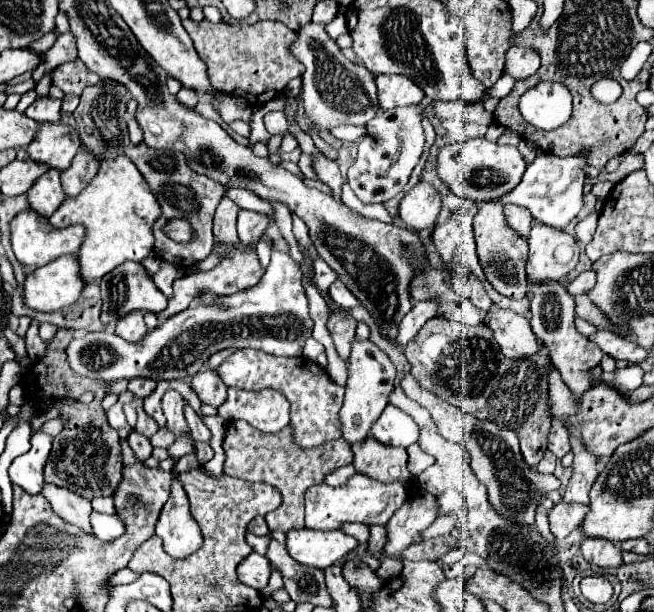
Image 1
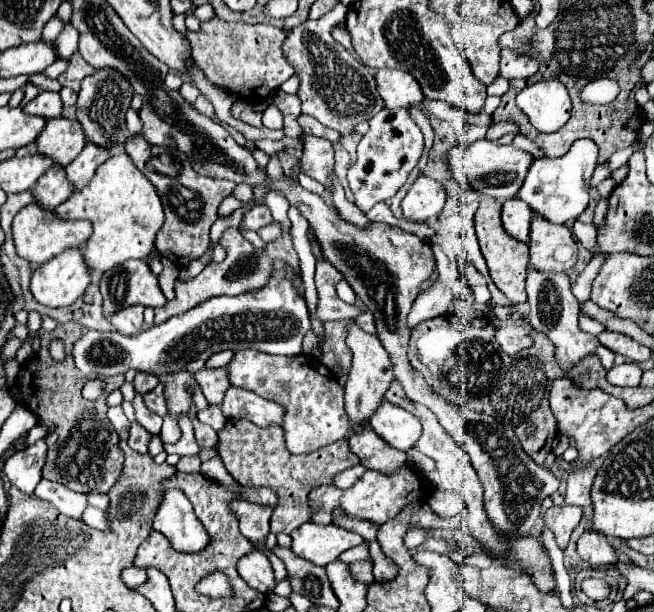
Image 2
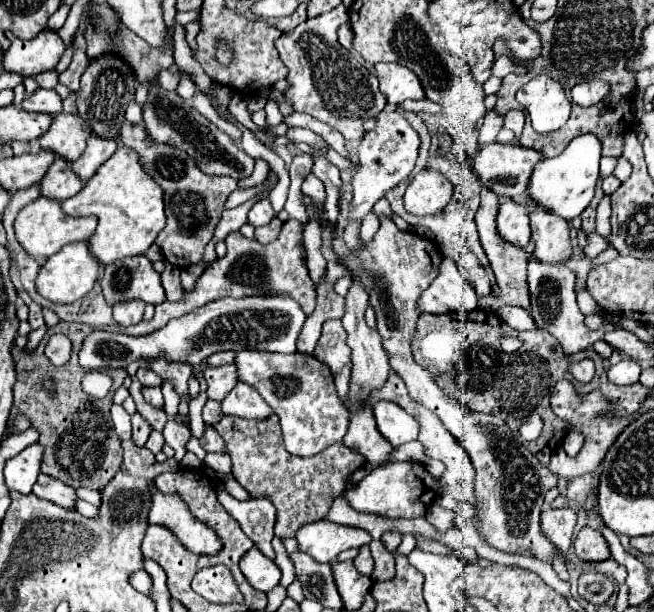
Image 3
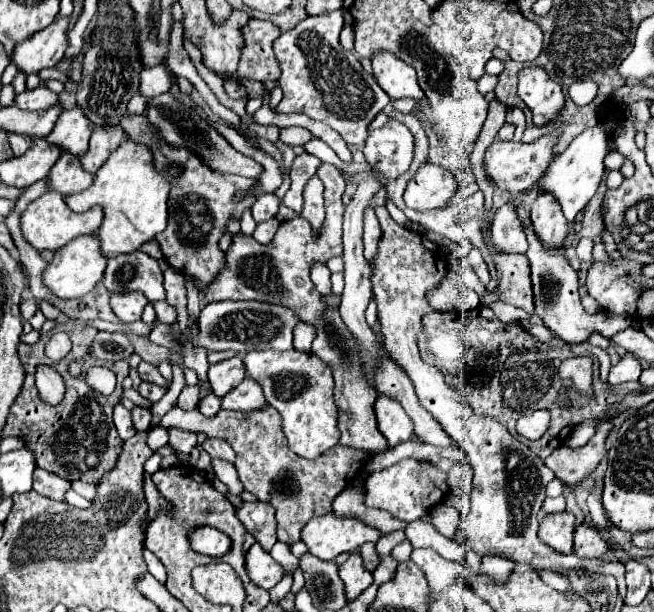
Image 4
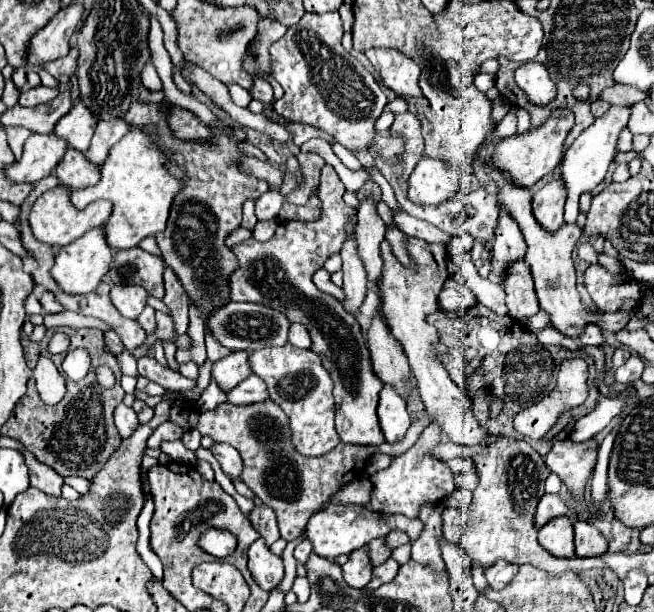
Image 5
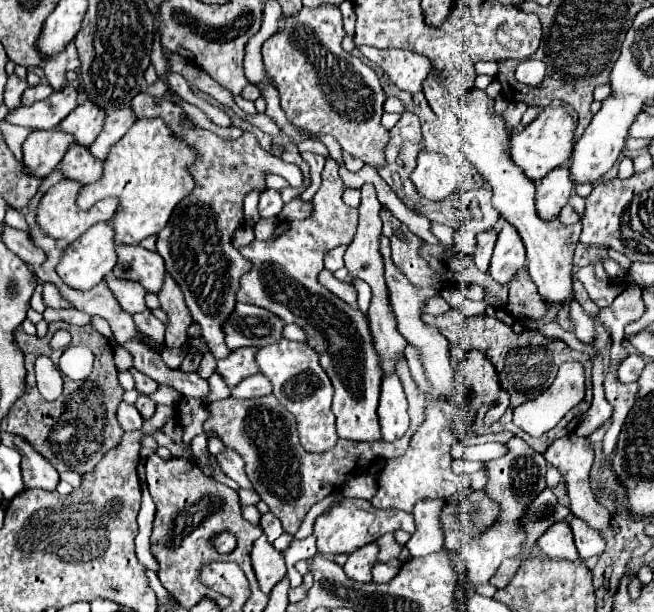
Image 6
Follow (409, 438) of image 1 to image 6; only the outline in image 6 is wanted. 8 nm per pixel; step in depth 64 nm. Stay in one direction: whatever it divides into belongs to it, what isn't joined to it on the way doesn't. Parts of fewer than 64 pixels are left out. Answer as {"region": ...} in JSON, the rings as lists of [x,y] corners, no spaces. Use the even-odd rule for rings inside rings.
{"region":[[[386,374],[380,386],[380,406],[378,406],[382,440],[394,442],[402,438],[410,426],[408,418],[408,398],[398,374]]]}

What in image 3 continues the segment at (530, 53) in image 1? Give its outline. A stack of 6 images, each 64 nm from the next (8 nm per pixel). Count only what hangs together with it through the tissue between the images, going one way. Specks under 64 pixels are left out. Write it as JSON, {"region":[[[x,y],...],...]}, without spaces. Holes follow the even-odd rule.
{"region":[[[500,56],[494,60],[492,64],[492,74],[502,78],[504,74],[510,74],[510,72],[516,72],[516,74],[526,74],[526,68],[524,66],[516,66],[516,62],[508,56]]]}

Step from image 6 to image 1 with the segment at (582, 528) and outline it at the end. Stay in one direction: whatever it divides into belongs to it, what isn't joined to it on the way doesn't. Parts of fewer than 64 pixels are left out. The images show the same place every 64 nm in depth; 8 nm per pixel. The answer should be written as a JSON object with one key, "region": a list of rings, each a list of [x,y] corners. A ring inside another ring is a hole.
{"region":[[[584,538],[580,552],[586,558],[586,562],[600,568],[616,568],[622,564],[620,548],[602,538]]]}

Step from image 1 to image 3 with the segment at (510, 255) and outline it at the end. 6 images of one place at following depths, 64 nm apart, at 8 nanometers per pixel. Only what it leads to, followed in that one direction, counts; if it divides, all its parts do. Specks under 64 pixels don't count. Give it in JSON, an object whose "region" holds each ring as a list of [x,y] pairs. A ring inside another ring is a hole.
{"region":[[[482,188],[482,202],[480,208],[476,212],[476,226],[478,226],[478,234],[480,234],[480,242],[482,248],[490,260],[490,266],[494,270],[496,276],[496,284],[500,288],[498,294],[490,294],[480,298],[478,306],[486,312],[494,312],[500,306],[520,306],[520,308],[530,308],[530,292],[528,292],[528,282],[526,282],[526,266],[528,266],[528,254],[520,248],[512,248],[512,244],[504,244],[504,240],[500,240],[496,236],[496,212],[498,212],[498,196],[490,190],[490,188]]]}

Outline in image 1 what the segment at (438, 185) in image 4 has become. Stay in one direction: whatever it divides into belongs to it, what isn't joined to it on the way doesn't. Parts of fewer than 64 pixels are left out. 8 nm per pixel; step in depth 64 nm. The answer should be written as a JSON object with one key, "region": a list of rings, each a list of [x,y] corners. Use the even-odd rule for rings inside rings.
{"region":[[[418,182],[400,202],[400,218],[404,224],[412,230],[428,230],[434,226],[436,216],[442,208],[442,196],[440,192],[428,184],[428,182]]]}

